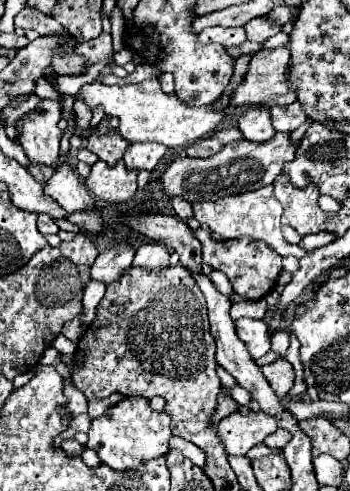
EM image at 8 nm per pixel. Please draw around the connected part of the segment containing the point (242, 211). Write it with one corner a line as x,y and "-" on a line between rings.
266,186
252,192
242,192
240,196
224,196
214,202
198,202
194,206
194,218
200,224
208,224
214,232
218,232
224,238
240,238
240,236
252,236
256,240
264,240
268,246
272,246
280,256
306,256
306,250
300,246
288,244
282,236
281,230
282,204
274,196
274,188

